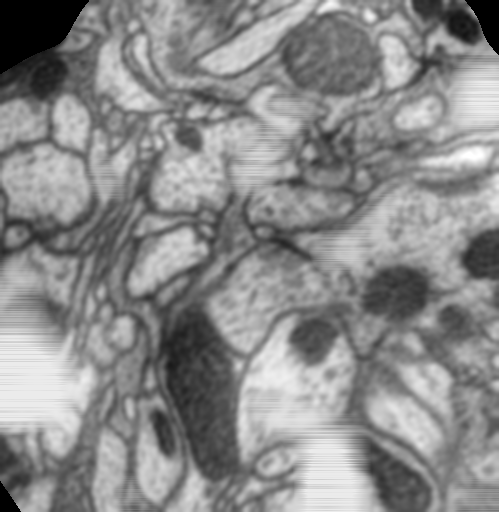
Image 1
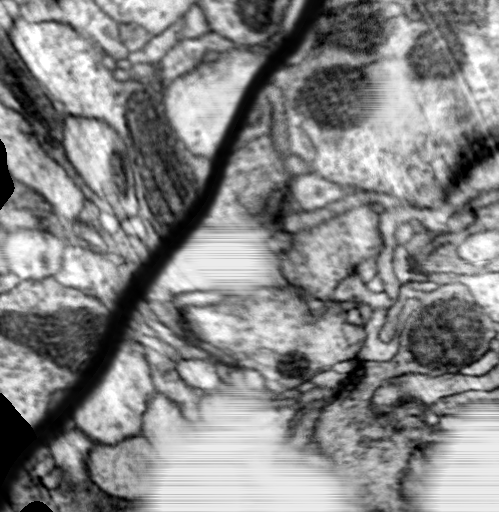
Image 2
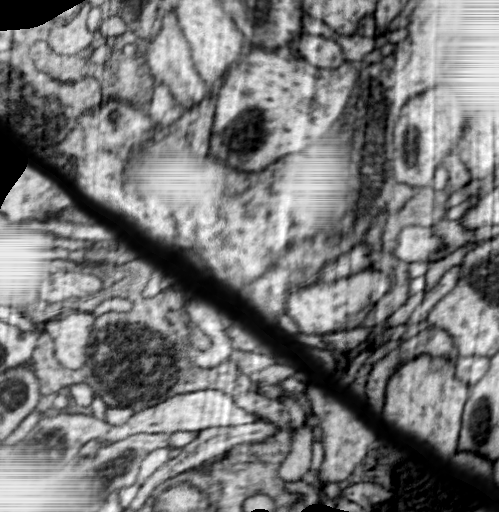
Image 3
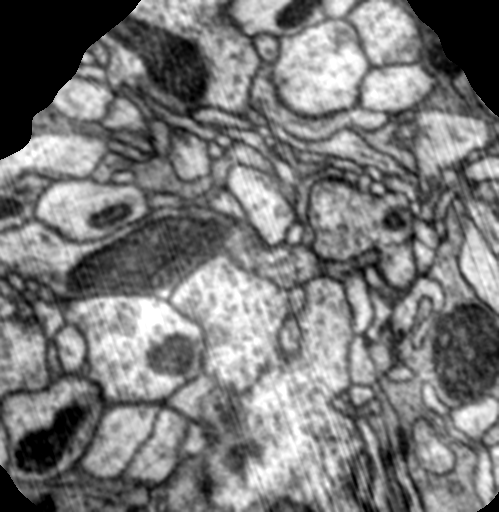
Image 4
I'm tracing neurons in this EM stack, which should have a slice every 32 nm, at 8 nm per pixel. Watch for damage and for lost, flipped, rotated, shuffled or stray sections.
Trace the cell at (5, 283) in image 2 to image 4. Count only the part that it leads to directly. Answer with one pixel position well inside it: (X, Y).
(101, 51)

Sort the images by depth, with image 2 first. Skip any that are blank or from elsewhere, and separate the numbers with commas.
2, 1, 3, 4

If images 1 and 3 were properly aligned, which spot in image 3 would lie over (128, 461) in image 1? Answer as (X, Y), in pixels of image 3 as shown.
(462, 134)

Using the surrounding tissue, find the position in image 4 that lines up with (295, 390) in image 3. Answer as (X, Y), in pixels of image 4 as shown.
(430, 206)

